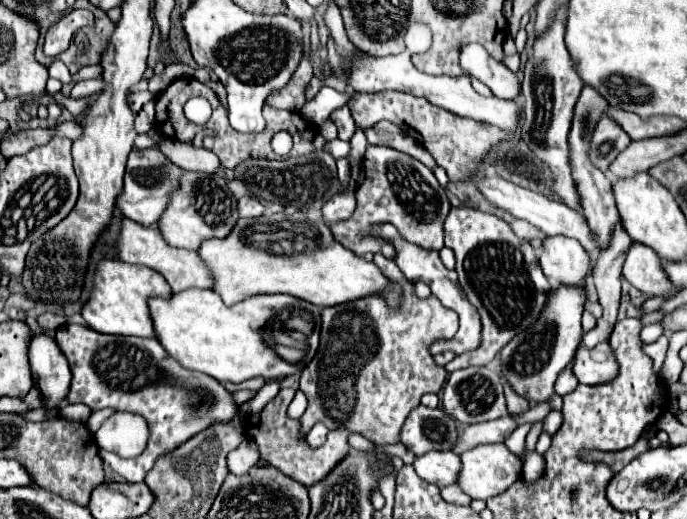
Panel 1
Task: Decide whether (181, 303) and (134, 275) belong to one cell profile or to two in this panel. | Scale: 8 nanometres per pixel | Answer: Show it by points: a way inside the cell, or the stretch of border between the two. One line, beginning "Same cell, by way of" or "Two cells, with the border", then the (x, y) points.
Two cells, with the border (157, 339), (154, 330), (153, 320), (151, 317), (151, 312), (149, 309), (149, 301), (152, 298), (170, 299), (173, 293)

